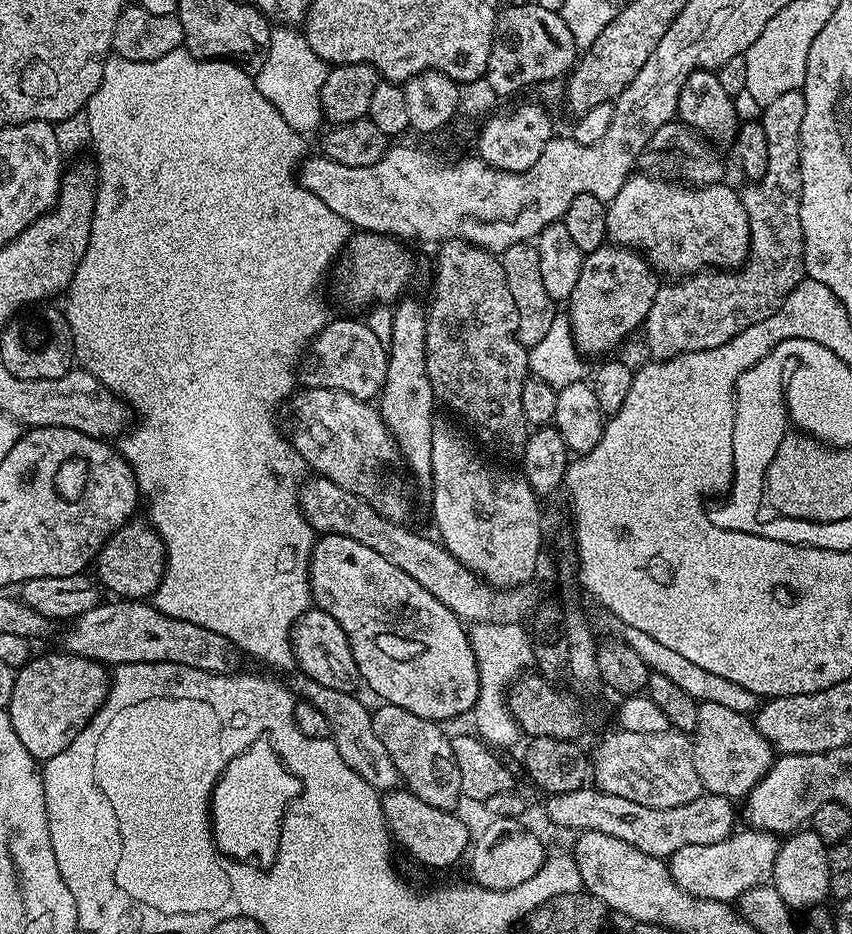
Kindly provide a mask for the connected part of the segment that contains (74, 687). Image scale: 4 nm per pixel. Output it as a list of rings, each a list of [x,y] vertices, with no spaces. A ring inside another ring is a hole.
[[[57,650],[45,656],[33,655],[32,659],[19,669],[14,682],[14,694],[7,706],[8,717],[18,734],[22,746],[38,762],[62,754],[89,720],[99,712],[108,696],[110,672],[99,660],[72,656]]]

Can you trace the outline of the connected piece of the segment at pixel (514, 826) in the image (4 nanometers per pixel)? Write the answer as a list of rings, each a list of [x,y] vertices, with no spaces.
[[[500,817],[489,819],[484,833],[475,837],[470,848],[470,860],[472,856],[471,879],[484,888],[494,890],[506,890],[514,886],[522,886],[522,882],[528,882],[538,874],[538,870],[544,864],[546,851],[544,844],[532,832],[523,828],[521,821],[516,818]]]

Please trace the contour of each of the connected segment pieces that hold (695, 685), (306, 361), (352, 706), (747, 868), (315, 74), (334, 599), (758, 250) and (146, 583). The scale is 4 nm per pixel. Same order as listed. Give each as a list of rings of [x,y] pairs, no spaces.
[[[608,614],[605,617],[604,628],[612,635],[609,637],[619,638],[623,643],[629,644],[634,650],[634,654],[638,654],[638,658],[642,658],[642,662],[646,662],[648,669],[658,674],[666,674],[666,678],[670,678],[670,682],[674,682],[674,686],[678,686],[678,690],[686,690],[686,694],[690,694],[690,698],[694,698],[700,704],[718,702],[718,706],[727,706],[729,710],[735,712],[755,713],[758,698],[744,686],[738,686],[736,682],[730,682],[728,678],[721,678],[718,674],[710,674],[710,670],[702,670],[702,666],[694,666],[694,662],[687,660],[683,654],[670,650],[670,646],[662,646],[662,642],[650,638],[650,634],[642,634],[642,630],[634,630],[634,626],[626,626],[617,616]]]
[[[329,319],[324,329],[312,337],[312,342],[298,364],[298,380],[304,388],[329,388],[354,394],[354,398],[371,401],[379,397],[386,382],[388,348],[368,324],[360,320]]]
[[[296,674],[290,680],[290,687],[301,701],[313,704],[326,717],[330,739],[334,746],[338,746],[338,754],[342,754],[346,766],[350,766],[350,770],[354,770],[358,778],[370,782],[370,786],[381,794],[401,787],[398,766],[394,766],[390,754],[386,754],[386,746],[382,746],[382,742],[378,742],[378,734],[374,734],[372,712],[356,694],[322,686],[322,682],[314,682],[314,678],[303,674]]]
[[[737,831],[727,840],[714,842],[710,846],[682,846],[682,850],[675,852],[667,861],[674,882],[678,882],[678,886],[692,896],[725,902],[736,902],[752,887],[767,885],[772,879],[774,860],[778,858],[781,841],[770,832],[747,831]]]
[[[276,26],[271,32],[266,62],[255,71],[254,79],[260,94],[273,104],[292,129],[308,134],[323,121],[320,96],[328,69],[329,65],[310,50],[301,31],[290,26]]]
[[[329,532],[321,535],[315,541],[312,559],[309,562],[309,582],[312,587],[312,599],[315,607],[323,608],[324,611],[329,612],[338,622],[338,626],[342,626],[342,630],[346,630],[346,638],[350,642],[354,662],[360,671],[359,679],[363,683],[365,680],[368,683],[369,690],[374,695],[381,696],[379,699],[383,703],[402,706],[402,710],[410,710],[410,714],[418,714],[418,718],[426,718],[437,722],[452,720],[455,716],[467,717],[471,713],[472,707],[474,707],[478,698],[480,683],[478,682],[478,666],[476,665],[472,647],[468,642],[465,625],[460,617],[453,614],[446,606],[442,606],[442,602],[438,602],[438,598],[434,598],[434,594],[430,594],[430,590],[418,586],[418,582],[414,582],[414,578],[410,578],[410,574],[406,574],[406,570],[398,570],[398,566],[386,562],[386,558],[382,558],[382,554],[370,550],[370,546],[362,546],[362,542],[358,542],[354,538],[346,538],[342,534]]]
[[[790,90],[790,94],[778,94],[774,98],[774,102],[763,105],[762,112],[764,116],[759,117],[762,127],[766,130],[766,146],[770,146],[770,166],[766,166],[766,174],[762,179],[749,183],[748,189],[743,189],[742,199],[744,209],[746,210],[746,218],[750,222],[750,234],[752,241],[750,242],[750,250],[748,258],[744,261],[739,270],[705,270],[702,272],[694,272],[691,276],[677,279],[675,282],[664,282],[657,287],[654,294],[654,302],[650,306],[650,314],[644,319],[644,327],[642,329],[642,337],[648,343],[648,352],[653,361],[669,360],[675,356],[681,356],[684,352],[697,352],[698,350],[714,350],[718,346],[722,346],[726,342],[730,342],[730,338],[734,338],[738,334],[742,334],[750,326],[758,326],[758,322],[766,322],[766,318],[770,318],[782,306],[782,302],[786,302],[788,295],[800,285],[800,281],[805,279],[804,270],[804,235],[802,234],[802,218],[800,217],[800,195],[802,194],[802,174],[800,173],[800,135],[802,134],[802,117],[806,115],[806,98],[801,90]]]
[[[136,518],[131,522],[122,525],[122,527],[113,534],[103,546],[100,547],[100,553],[94,561],[94,576],[105,589],[108,588],[116,598],[126,600],[144,600],[151,597],[160,584],[160,579],[164,576],[165,551],[162,538],[157,534],[156,529],[151,523],[143,519]]]

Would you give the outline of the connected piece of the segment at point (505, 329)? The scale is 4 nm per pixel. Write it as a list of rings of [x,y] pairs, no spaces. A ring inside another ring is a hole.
[[[445,240],[435,252],[436,285],[432,288],[432,305],[429,303],[426,308],[424,343],[430,386],[441,405],[449,404],[461,416],[459,419],[476,431],[475,439],[485,449],[508,460],[523,457],[530,435],[522,410],[522,388],[530,376],[528,349],[518,342],[518,306],[514,306],[506,274],[502,274],[500,257],[465,240]]]

